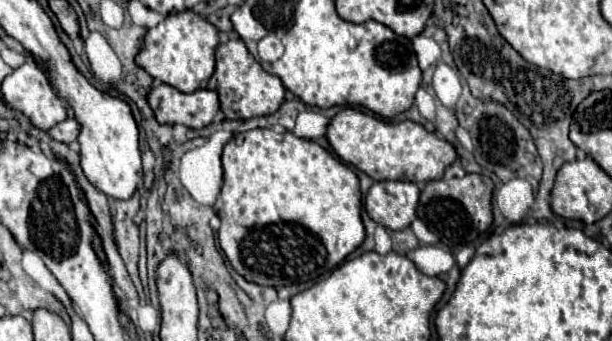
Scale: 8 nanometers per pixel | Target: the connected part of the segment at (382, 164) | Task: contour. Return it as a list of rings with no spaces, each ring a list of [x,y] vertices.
[[[344,108],[330,120],[326,138],[346,164],[366,172],[372,180],[408,180],[414,184],[430,182],[442,178],[444,170],[456,160],[456,150],[446,140],[426,132],[424,126],[410,120],[392,124],[354,108]]]

